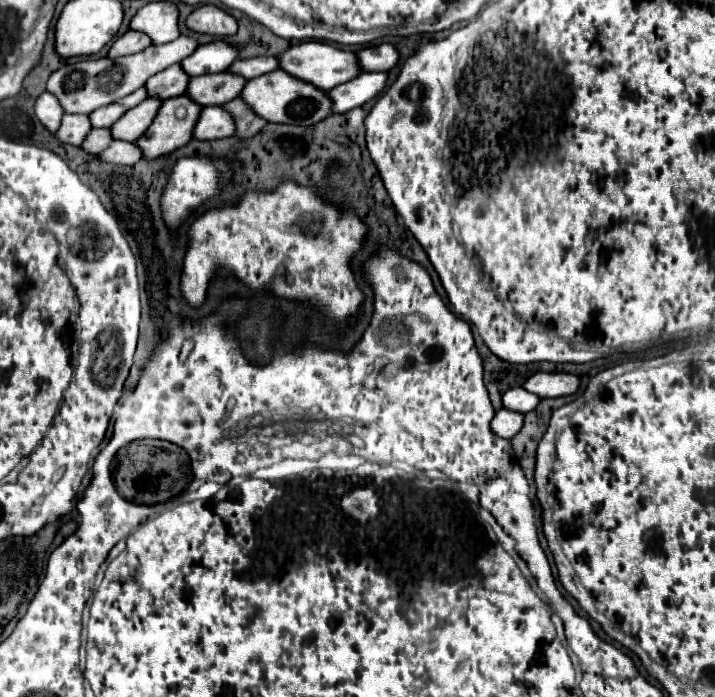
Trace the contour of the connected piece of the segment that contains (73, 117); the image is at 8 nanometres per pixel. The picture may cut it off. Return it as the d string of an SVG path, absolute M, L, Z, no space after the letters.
M65 114L61 118L61 126L55 132L55 138L63 144L79 146L81 140L85 140L85 134L89 132L89 118L85 114Z

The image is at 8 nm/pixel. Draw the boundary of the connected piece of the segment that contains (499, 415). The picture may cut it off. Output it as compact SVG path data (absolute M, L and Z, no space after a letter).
M499 410L491 420L491 432L505 440L513 438L521 430L521 426L523 426L523 414L517 414L517 412Z

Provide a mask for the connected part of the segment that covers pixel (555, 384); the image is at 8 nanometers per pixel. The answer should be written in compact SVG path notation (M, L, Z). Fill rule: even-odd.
M537 372L533 374L523 388L539 398L559 398L571 396L579 388L579 378L573 374L551 374L551 372Z

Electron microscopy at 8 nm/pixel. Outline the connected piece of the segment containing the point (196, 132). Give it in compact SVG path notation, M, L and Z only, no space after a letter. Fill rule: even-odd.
M203 108L193 128L193 140L229 138L235 132L235 122L223 108Z

